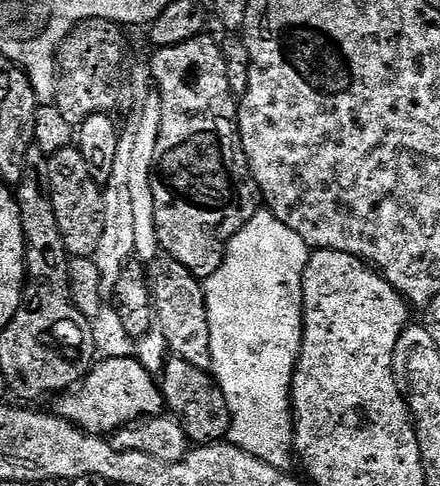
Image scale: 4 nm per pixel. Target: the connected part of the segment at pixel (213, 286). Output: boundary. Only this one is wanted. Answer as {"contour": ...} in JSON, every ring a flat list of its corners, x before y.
{"contour":[[259,209,225,249,225,259,204,280,207,321,211,329,211,371,224,394,229,409,228,440,272,467,286,470,295,445,292,413,293,373,301,353,301,334,305,332,303,277,311,248,279,217]]}

